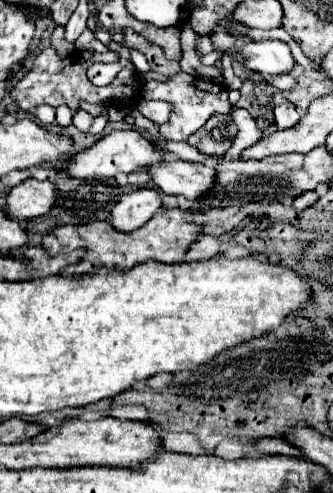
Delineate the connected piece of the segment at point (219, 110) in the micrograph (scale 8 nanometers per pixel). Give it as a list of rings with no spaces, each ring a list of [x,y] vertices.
[[[178,72],[176,76],[172,76],[170,82],[148,80],[142,86],[142,96],[148,98],[148,100],[168,100],[168,102],[172,102],[172,106],[174,106],[172,120],[168,120],[168,124],[160,126],[160,134],[168,140],[188,140],[188,136],[192,136],[200,126],[204,126],[210,116],[232,112],[228,92],[222,84],[216,84],[212,80],[204,80],[204,88],[202,88],[202,84],[198,84],[198,80],[194,76],[184,74],[184,72]]]

